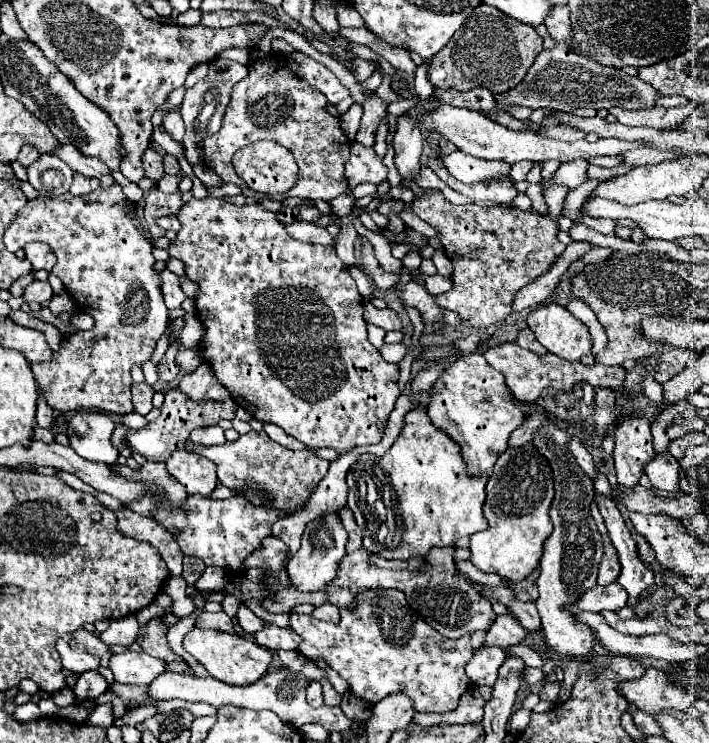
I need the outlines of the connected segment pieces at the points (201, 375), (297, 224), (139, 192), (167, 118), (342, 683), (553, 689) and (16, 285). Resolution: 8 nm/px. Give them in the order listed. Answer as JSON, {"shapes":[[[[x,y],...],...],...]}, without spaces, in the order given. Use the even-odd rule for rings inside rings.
{"shapes":[[[[202,363],[196,371],[186,373],[180,379],[178,389],[184,395],[188,395],[192,401],[226,401],[226,399],[230,399],[230,393],[226,391],[226,387],[222,387],[222,383],[218,383],[218,379],[208,363]]],[[[294,221],[294,223],[286,223],[286,233],[298,241],[304,243],[320,243],[320,245],[332,245],[334,237],[324,229],[318,227],[314,223],[306,223],[306,221]]],[[[120,175],[120,177],[115,179],[115,181],[122,185],[124,194],[128,200],[138,203],[144,197],[143,190],[136,183],[132,183],[126,179],[126,177],[122,177],[122,175]]],[[[170,111],[164,115],[164,129],[172,135],[172,139],[182,141],[184,139],[184,123],[182,123],[182,113],[180,111]]],[[[328,669],[326,673],[328,673],[328,680],[330,681],[330,683],[332,683],[332,686],[339,694],[342,693],[344,694],[348,692],[349,690],[348,684],[340,675],[338,675],[338,673],[336,673],[336,671],[332,671],[332,669]]],[[[546,681],[544,687],[538,691],[538,697],[540,697],[542,701],[552,701],[552,703],[556,703],[558,691],[560,691],[560,683],[558,683],[558,681]]],[[[28,273],[28,275],[20,277],[20,279],[16,279],[8,291],[12,293],[12,297],[20,297],[20,295],[24,293],[24,289],[26,289],[32,281],[34,281],[34,277],[32,277],[32,273]]]]}

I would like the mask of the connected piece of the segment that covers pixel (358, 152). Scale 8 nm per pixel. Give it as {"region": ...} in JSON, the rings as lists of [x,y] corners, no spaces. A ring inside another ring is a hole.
{"region":[[[354,143],[350,147],[350,159],[346,163],[346,179],[348,179],[348,193],[360,183],[382,183],[386,179],[386,165],[380,157],[376,157],[372,147],[364,147],[362,143]]]}

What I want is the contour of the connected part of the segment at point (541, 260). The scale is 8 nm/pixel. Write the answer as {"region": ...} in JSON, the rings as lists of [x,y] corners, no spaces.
{"region":[[[424,189],[424,195],[414,199],[412,209],[420,219],[442,233],[440,241],[454,265],[454,289],[438,295],[436,303],[444,309],[458,311],[466,327],[484,329],[506,319],[514,293],[546,273],[556,255],[566,247],[558,241],[558,225],[550,217],[520,209],[498,205],[480,207],[474,203],[460,207],[446,201],[438,189]]]}

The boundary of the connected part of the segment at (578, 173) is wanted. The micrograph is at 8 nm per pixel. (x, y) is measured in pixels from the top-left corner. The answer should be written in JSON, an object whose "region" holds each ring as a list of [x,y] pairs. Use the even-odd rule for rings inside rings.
{"region":[[[574,159],[574,161],[568,161],[568,163],[560,163],[558,171],[542,187],[542,193],[546,193],[552,185],[564,185],[564,187],[568,187],[568,191],[572,191],[572,189],[580,187],[582,183],[590,181],[586,171],[588,171],[588,161],[586,159]]]}

